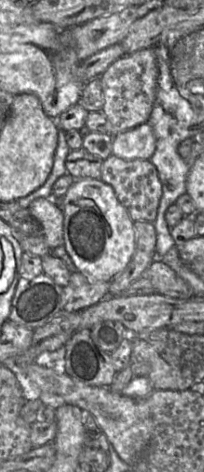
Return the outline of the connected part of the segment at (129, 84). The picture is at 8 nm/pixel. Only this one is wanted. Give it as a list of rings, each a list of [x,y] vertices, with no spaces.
[[[154,47],[138,50],[114,61],[99,77],[104,98],[101,112],[106,118],[106,131],[112,137],[146,123],[153,109],[158,80],[158,66]]]

